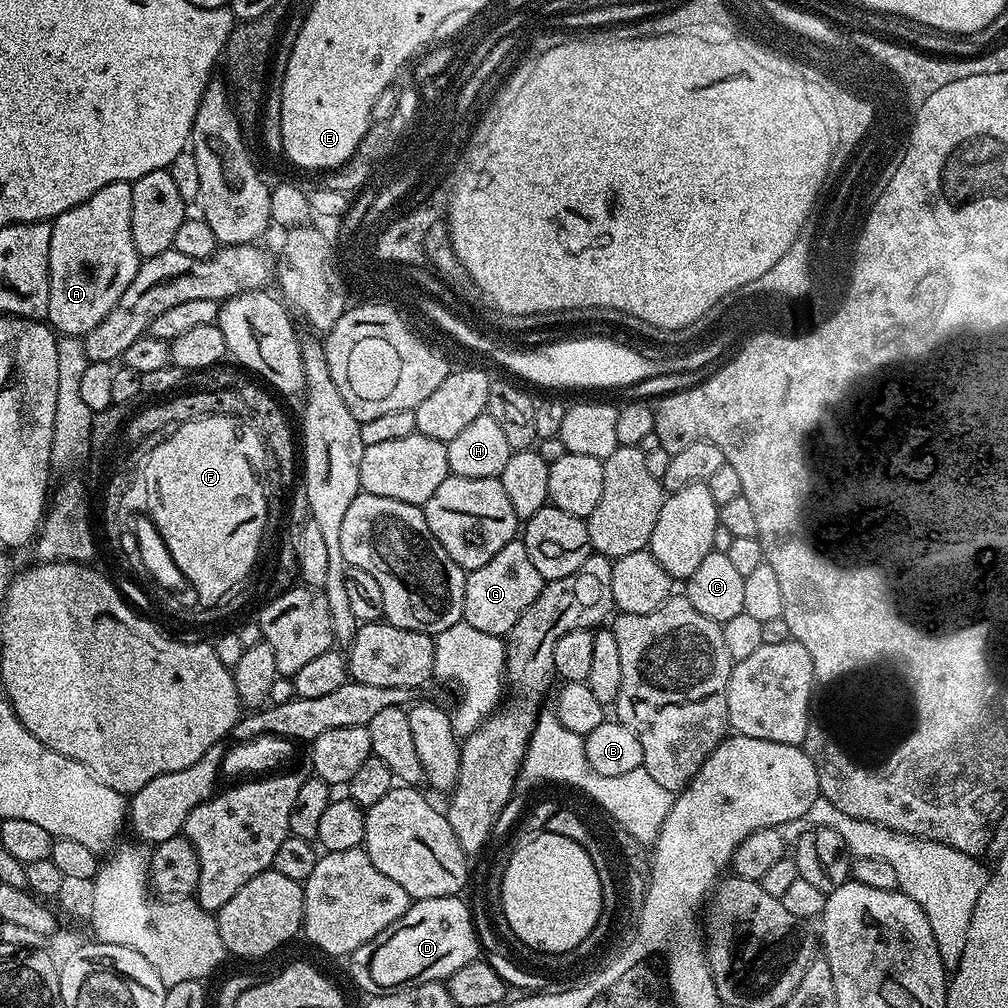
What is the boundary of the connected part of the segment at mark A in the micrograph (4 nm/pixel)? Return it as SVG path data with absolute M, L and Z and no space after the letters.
M129 181L110 182L106 186L102 186L102 190L98 190L90 198L86 198L86 202L66 210L63 214L56 217L55 220L51 221L50 262L48 263L48 315L46 320L60 336L83 338L87 332L94 330L94 326L98 326L98 322L102 322L102 318L106 318L106 314L110 314L110 310L114 310L118 298L122 298L122 294L126 294L126 286L130 286L130 282L134 282L134 274L138 274L142 258L138 254L138 250L134 250L134 234L130 234L131 201L132 185Z

